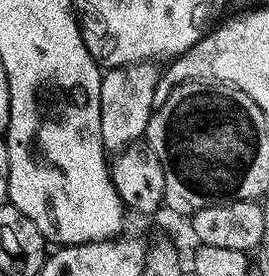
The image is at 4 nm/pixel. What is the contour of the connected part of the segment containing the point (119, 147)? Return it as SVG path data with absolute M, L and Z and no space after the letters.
M152 62L132 63L126 67L108 68L101 76L99 121L101 141L106 152L120 153L136 144L146 134L149 116L155 110L153 94L157 91L157 71Z

